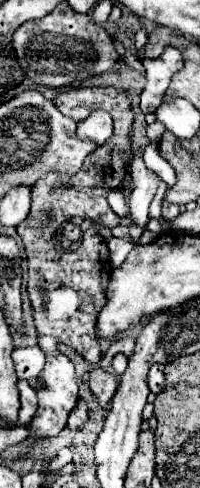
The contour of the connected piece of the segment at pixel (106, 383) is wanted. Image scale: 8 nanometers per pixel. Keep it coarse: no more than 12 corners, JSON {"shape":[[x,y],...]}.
{"shape":[[91,371],[91,393],[107,409],[117,389],[115,375]]}

